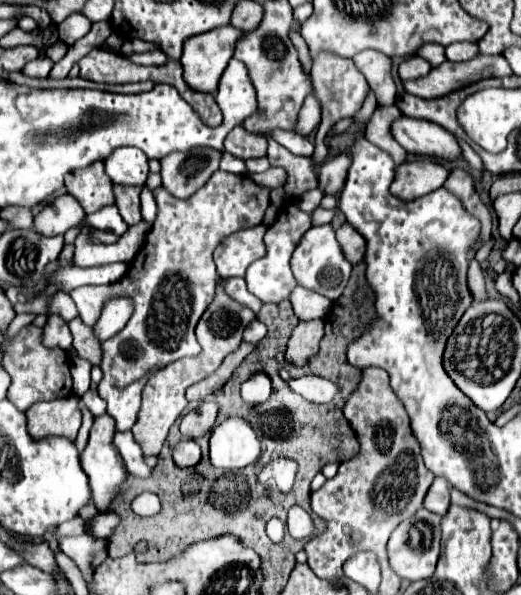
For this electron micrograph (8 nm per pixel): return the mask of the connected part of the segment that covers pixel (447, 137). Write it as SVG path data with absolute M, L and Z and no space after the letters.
M402 117L392 123L394 139L412 155L440 157L456 161L462 157L462 149L452 133L424 119Z

